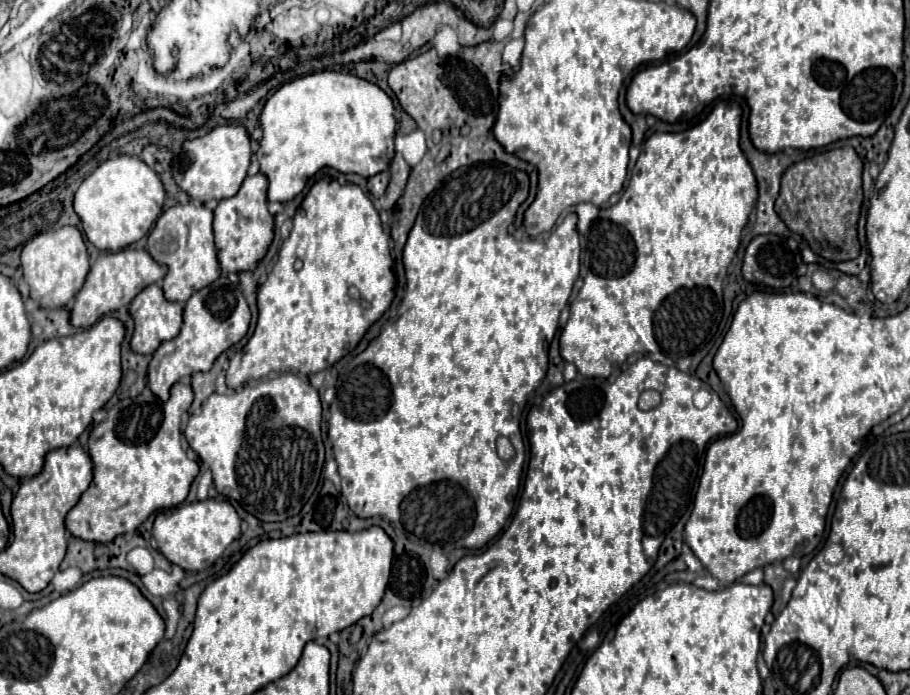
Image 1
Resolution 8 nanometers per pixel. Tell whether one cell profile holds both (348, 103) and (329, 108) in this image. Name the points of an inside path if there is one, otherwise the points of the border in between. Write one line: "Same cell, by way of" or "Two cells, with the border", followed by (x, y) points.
Same cell, by way of (340, 97)

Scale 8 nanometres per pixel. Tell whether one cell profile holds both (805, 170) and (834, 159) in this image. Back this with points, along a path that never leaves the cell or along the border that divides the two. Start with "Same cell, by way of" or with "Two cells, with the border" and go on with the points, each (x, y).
Same cell, by way of (819, 159)

